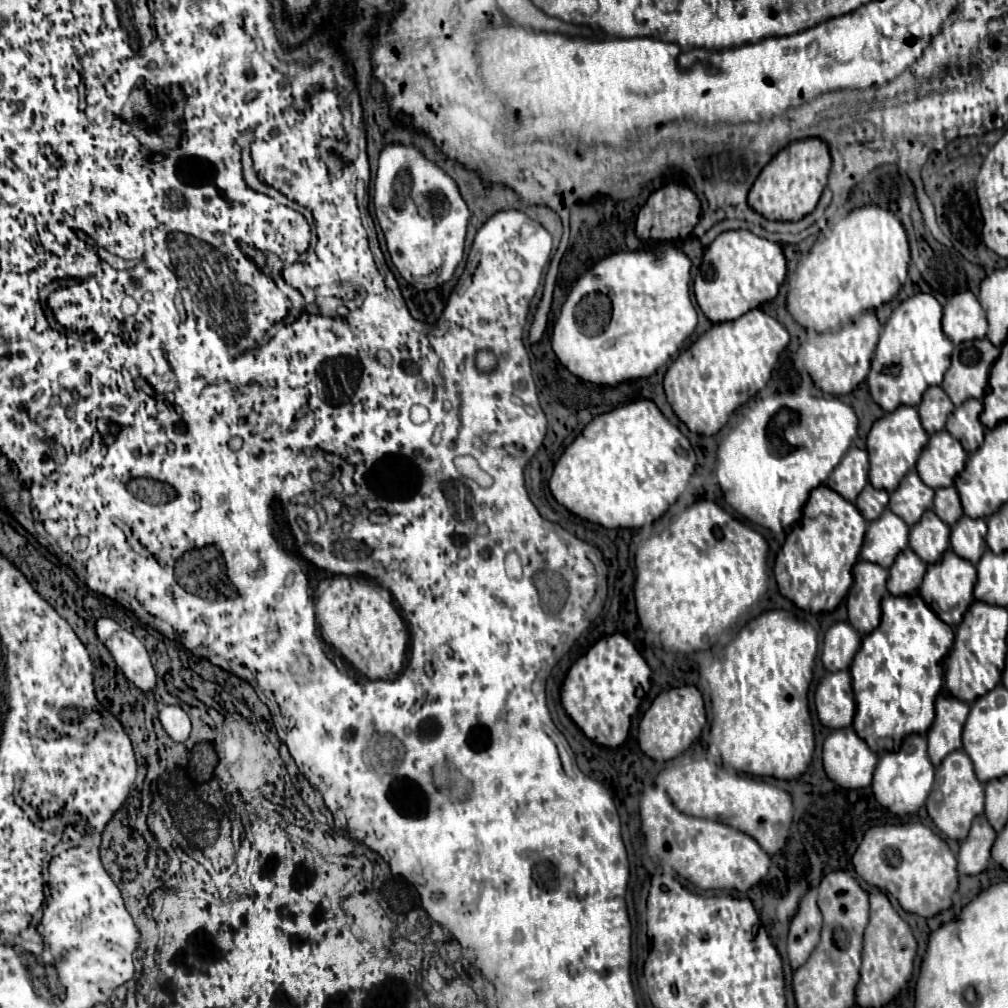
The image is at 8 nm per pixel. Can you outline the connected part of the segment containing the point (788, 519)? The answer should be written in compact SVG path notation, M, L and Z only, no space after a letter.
M775 394L759 398L755 406L745 412L741 424L719 444L715 476L721 480L719 486L723 496L735 512L773 532L787 532L801 518L811 490L825 484L827 476L841 462L855 436L857 416L853 408L839 398L815 398L801 394Z

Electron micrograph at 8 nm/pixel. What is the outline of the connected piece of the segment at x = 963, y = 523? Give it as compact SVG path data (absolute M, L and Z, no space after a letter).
M961 516L951 526L951 534L949 534L951 550L955 554L961 554L961 558L969 558L969 562L977 564L987 548L985 534L987 534L987 524L983 518Z

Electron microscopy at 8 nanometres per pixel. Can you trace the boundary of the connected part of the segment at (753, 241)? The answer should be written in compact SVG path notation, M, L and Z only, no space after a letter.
M727 230L705 248L693 292L697 304L711 322L725 322L773 300L783 278L785 256L779 242L759 238L749 230Z

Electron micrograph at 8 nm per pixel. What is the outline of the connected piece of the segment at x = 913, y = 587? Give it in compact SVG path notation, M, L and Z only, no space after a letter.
M905 548L897 556L897 562L889 568L889 580L887 580L887 590L893 596L905 596L905 594L917 594L921 586L921 578L925 576L927 564L913 554L913 550Z

